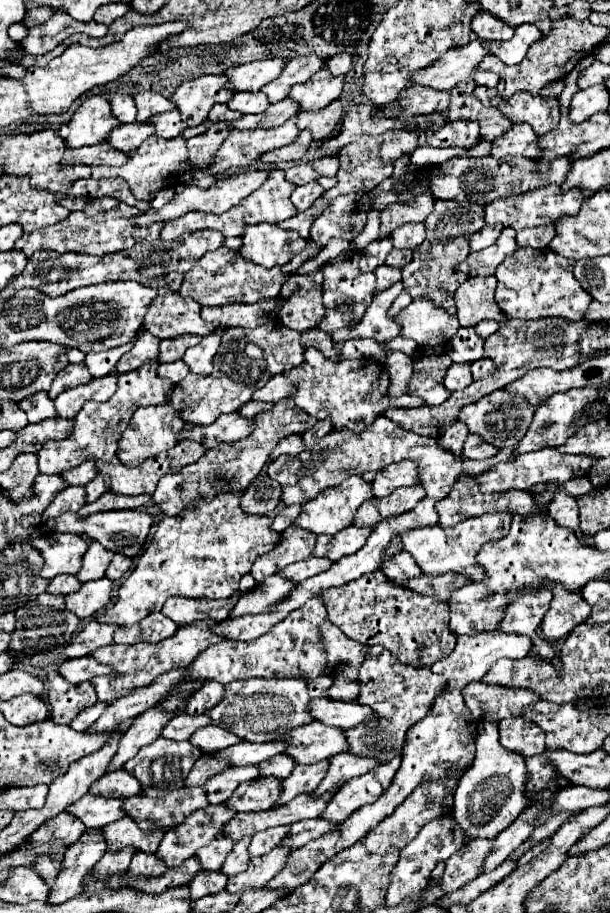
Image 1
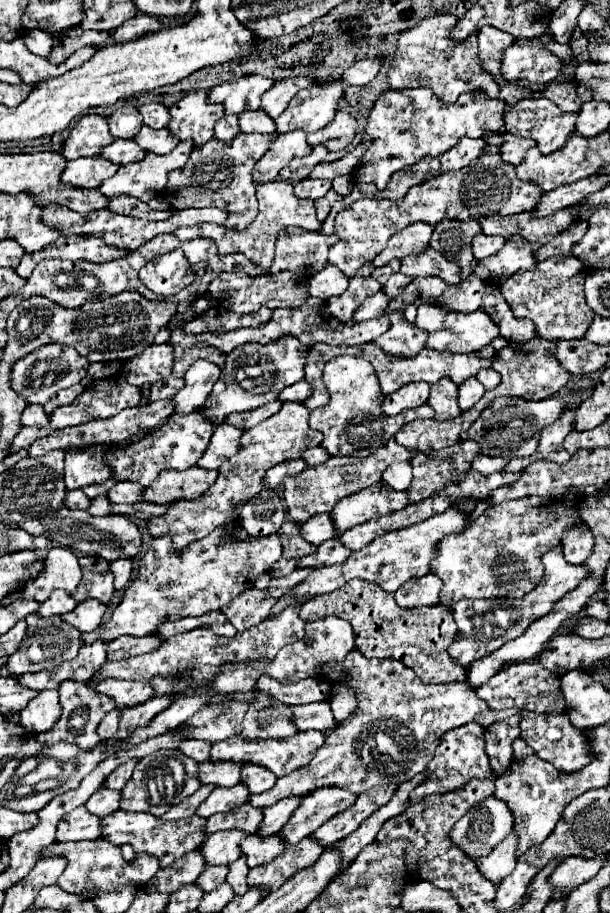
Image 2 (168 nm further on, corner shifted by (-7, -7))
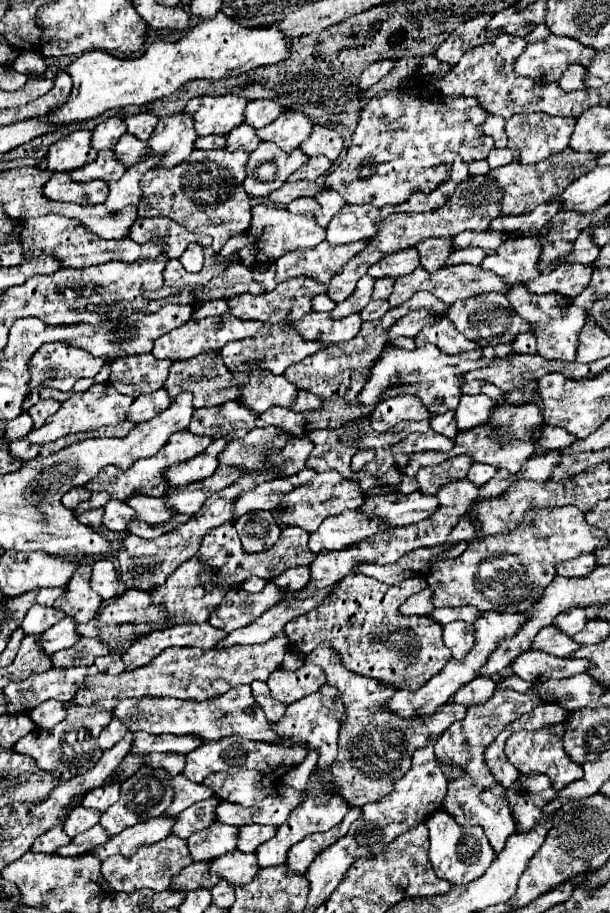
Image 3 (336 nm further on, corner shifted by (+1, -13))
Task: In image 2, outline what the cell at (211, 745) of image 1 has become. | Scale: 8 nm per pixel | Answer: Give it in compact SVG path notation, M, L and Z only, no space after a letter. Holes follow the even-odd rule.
M185 740L185 744L181 744L179 750L197 762L205 762L211 758L211 742L205 740Z

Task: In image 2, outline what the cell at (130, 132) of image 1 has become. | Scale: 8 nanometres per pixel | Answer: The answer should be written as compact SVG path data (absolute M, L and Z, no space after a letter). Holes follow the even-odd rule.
M117 138L113 144L109 144L107 148L101 150L101 156L105 160L111 160L111 162L115 162L119 166L143 160L145 154L147 152L135 140L127 140L127 138Z

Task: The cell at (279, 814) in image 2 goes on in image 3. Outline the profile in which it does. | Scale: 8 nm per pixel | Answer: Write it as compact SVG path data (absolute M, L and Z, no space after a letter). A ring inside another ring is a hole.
M259 824L241 826L239 836L237 836L237 850L245 852L245 854L251 854L251 852L257 850L259 844L273 838L275 832L277 832L275 826L259 826Z

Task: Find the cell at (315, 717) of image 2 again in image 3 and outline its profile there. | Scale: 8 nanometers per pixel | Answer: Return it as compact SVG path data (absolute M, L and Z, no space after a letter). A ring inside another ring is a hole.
M237 686L233 690L229 690L229 694L223 694L221 698L211 698L209 702L181 702L181 700L173 700L173 698L143 698L143 700L125 700L121 702L121 706L117 706L117 710L113 712L117 718L121 718L121 722L125 722L125 726L131 732L149 732L149 734L173 734L173 736L197 736L201 740L219 740L225 736L237 736L237 738L247 738L247 740L261 740L261 742L273 742L273 730L269 730L271 722L265 718L261 706L253 700L251 696L251 686Z

